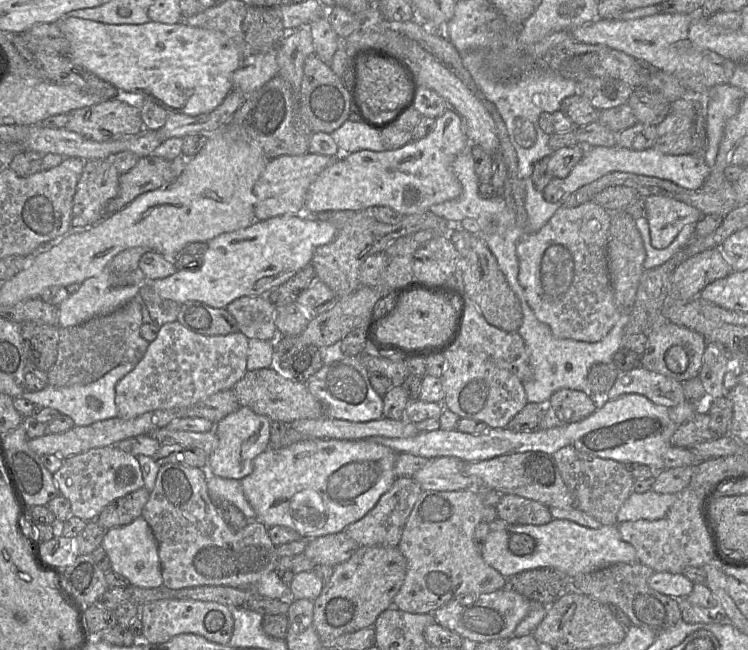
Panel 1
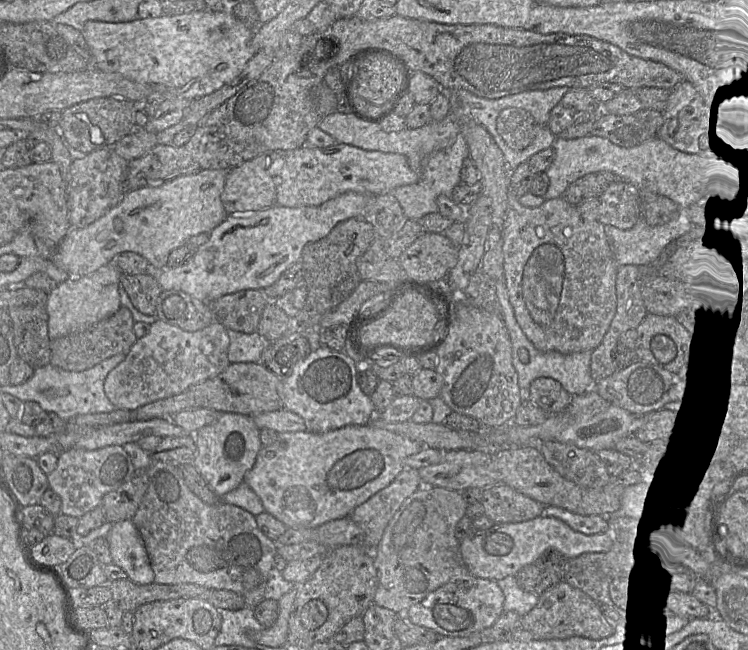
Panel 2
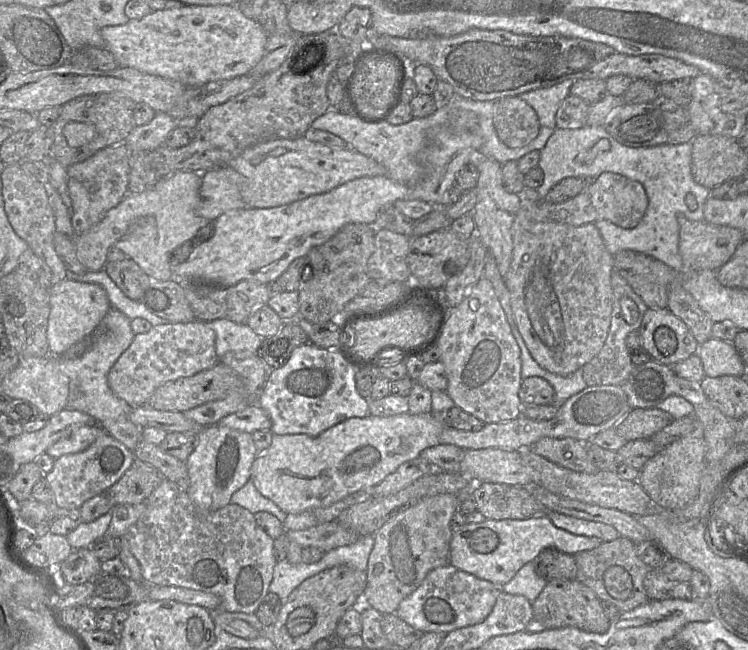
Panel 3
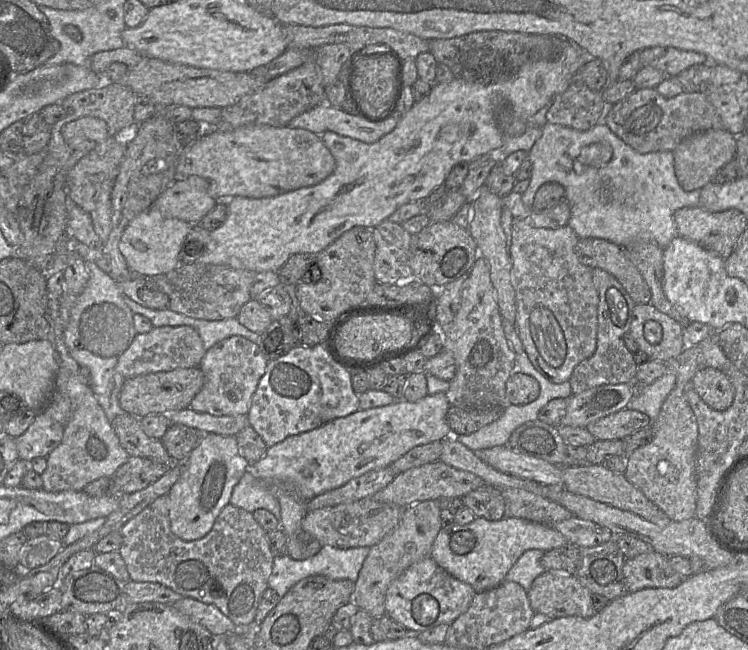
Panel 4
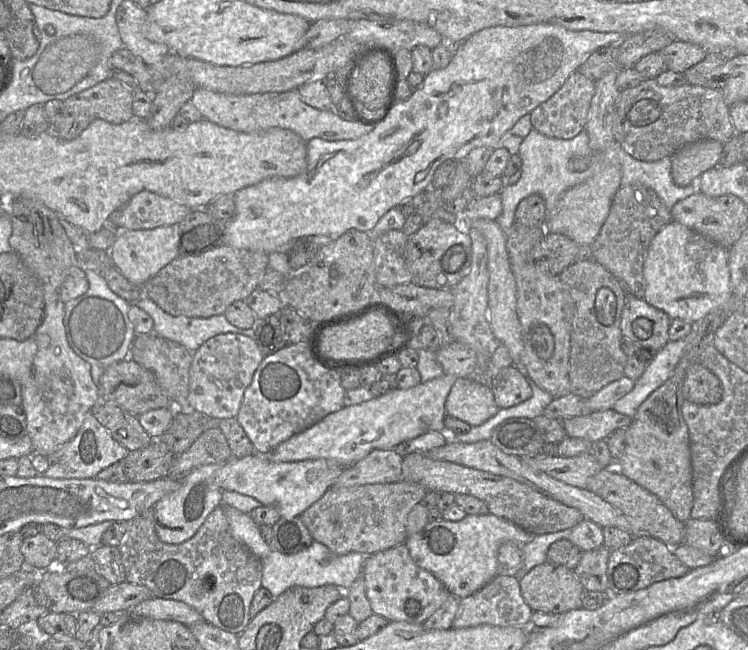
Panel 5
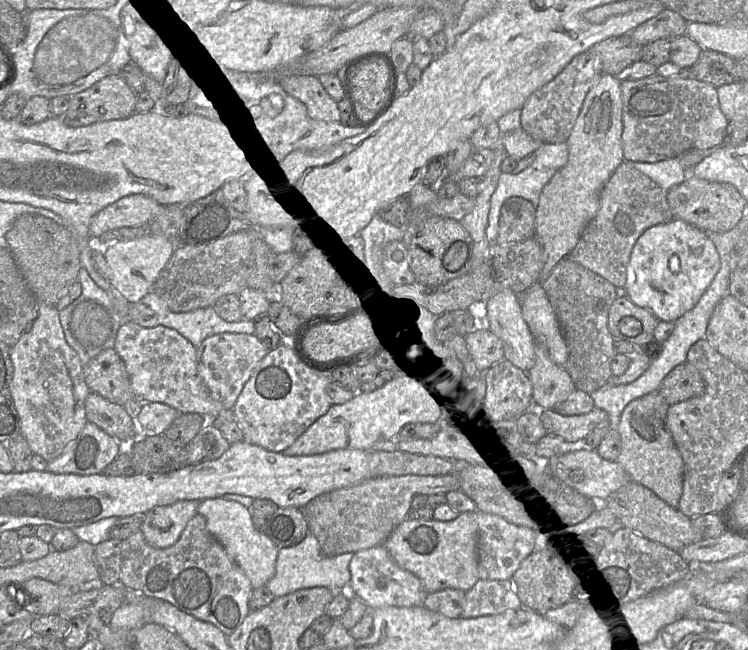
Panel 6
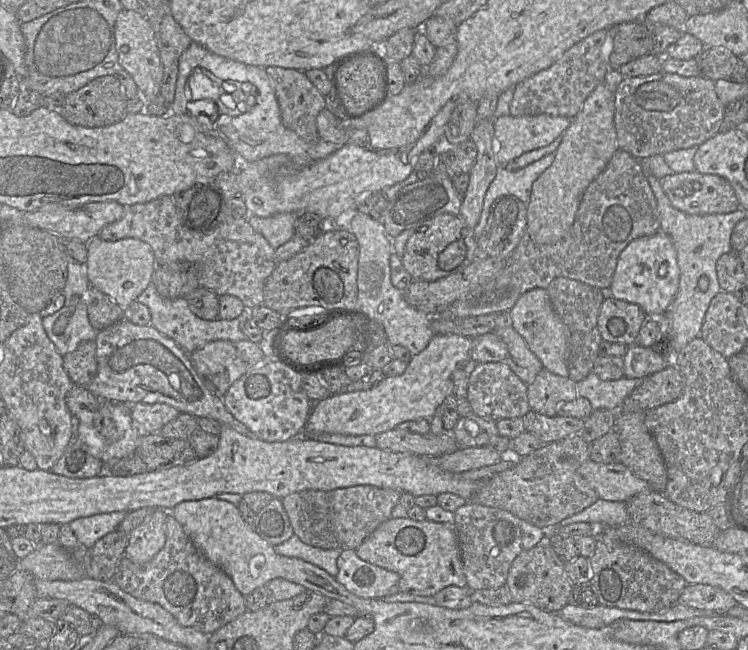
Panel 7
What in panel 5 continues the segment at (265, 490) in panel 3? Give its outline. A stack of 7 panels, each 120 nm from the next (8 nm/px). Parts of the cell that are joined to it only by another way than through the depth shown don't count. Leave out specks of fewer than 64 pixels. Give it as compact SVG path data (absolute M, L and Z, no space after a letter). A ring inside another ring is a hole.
M444 374L425 383L421 382L409 389L403 390L397 388L361 404L343 407L339 411L328 414L316 424L282 442L266 455L266 457L273 462L327 459L337 462L343 468L347 468L365 458L375 449L394 450L398 444L414 439L427 432L444 431L445 402L455 381L456 377Z

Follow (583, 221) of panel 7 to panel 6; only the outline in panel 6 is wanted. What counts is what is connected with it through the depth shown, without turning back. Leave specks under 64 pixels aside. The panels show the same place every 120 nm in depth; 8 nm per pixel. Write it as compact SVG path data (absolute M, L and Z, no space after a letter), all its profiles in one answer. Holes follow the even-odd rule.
M624 160L614 171L600 193L599 209L581 234L575 248L566 257L612 283L621 291L625 287L627 266L638 238L649 228L674 219L664 192L652 179Z

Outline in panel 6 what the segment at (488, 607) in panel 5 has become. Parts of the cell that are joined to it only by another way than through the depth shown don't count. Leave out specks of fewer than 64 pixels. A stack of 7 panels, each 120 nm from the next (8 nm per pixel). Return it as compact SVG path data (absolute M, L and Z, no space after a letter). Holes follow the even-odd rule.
M478 580L466 592L461 618L497 615L521 607L512 581Z

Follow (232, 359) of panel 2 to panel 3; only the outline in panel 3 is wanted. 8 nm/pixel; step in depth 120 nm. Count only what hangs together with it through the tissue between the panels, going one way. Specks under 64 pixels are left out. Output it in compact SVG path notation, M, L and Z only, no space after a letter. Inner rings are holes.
M226 318L206 322L215 332L215 349L220 358L231 351L250 351L257 353L263 338L247 324L239 324Z

